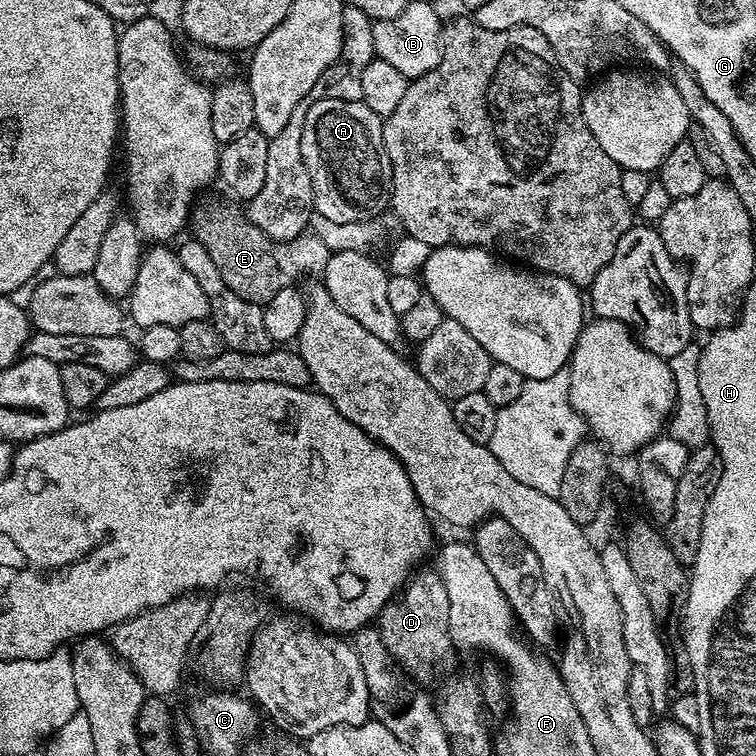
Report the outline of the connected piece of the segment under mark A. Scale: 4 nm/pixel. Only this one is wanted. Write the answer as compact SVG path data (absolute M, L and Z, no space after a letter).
M336 94L325 95L323 100L314 100L310 106L310 111L312 111L312 116L318 116L318 124L316 124L316 128L318 128L318 134L320 134L320 142L324 142L324 146L326 146L330 158L332 158L334 164L336 164L336 170L338 170L338 176L340 176L340 184L342 184L342 196L340 196L340 198L350 198L352 202L356 202L356 204L360 204L360 206L372 208L372 210L360 210L360 212L348 210L348 212L344 212L344 214L336 214L334 218L340 218L340 224L342 224L342 218L352 218L352 222L358 222L359 220L370 220L379 217L381 213L378 211L378 206L383 206L384 208L387 207L391 195L392 183L392 167L390 166L390 158L388 157L384 146L384 121L382 117L378 114L374 114L374 110L370 110L370 106L366 106L363 100L341 100L339 95Z

